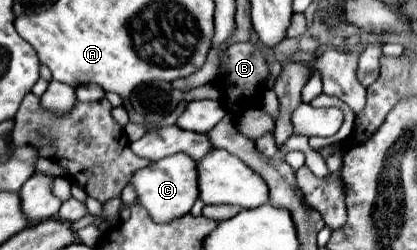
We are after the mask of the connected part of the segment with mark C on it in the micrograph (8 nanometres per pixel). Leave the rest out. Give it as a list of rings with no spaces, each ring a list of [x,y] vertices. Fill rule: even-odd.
[[[170,155],[166,159],[154,161],[148,167],[140,169],[130,177],[130,185],[138,195],[138,203],[146,207],[150,219],[154,223],[168,223],[176,217],[190,213],[194,201],[198,199],[198,183],[196,183],[196,161],[188,155]]]

